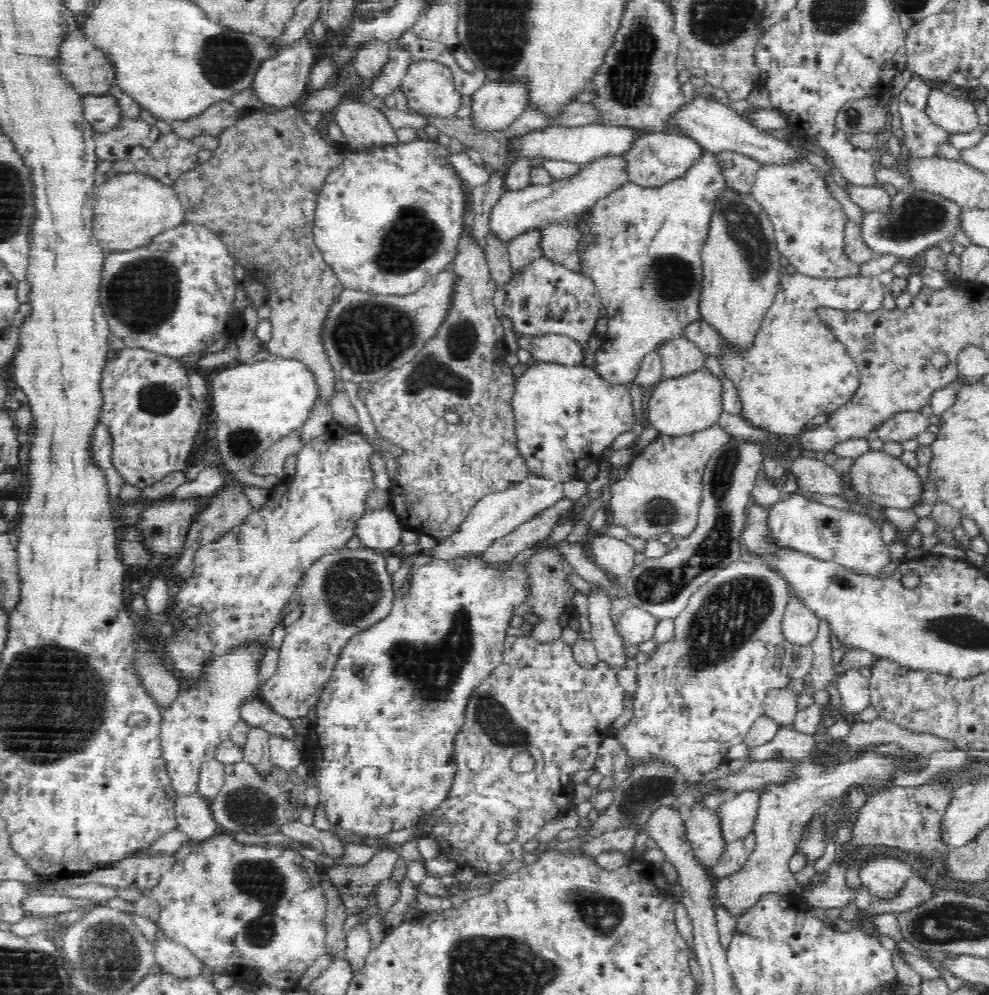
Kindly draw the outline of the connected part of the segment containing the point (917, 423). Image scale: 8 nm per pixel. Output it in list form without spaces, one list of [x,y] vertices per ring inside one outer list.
[[[900,412],[879,426],[878,438],[884,443],[916,440],[918,434],[922,434],[930,428],[928,418],[920,412]]]

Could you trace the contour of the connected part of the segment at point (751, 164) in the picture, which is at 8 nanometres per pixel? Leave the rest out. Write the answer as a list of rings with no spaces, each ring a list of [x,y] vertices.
[[[718,152],[716,155],[723,164],[726,187],[738,196],[750,194],[760,164],[737,152]]]

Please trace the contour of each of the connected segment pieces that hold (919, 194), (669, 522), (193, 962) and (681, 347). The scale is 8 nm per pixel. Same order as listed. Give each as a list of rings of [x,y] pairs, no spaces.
[[[916,188],[902,189],[890,198],[888,212],[863,214],[859,224],[862,242],[872,250],[874,257],[892,255],[910,259],[937,247],[940,242],[954,243],[956,234],[963,231],[963,210],[956,202],[932,192]]]
[[[716,423],[686,436],[657,436],[634,456],[626,478],[610,483],[606,508],[613,524],[624,526],[644,540],[658,539],[663,534],[672,534],[675,540],[690,536],[698,524],[704,469],[714,451],[729,438]]]
[[[165,937],[153,943],[153,951],[161,970],[180,979],[197,977],[204,967],[193,952]]]
[[[672,337],[660,348],[662,374],[666,379],[675,379],[704,369],[706,353],[686,337]]]

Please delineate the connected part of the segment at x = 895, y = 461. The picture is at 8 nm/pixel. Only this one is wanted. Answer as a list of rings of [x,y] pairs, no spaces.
[[[869,450],[855,460],[855,465],[850,470],[852,484],[856,493],[864,496],[866,500],[878,508],[896,508],[896,510],[912,510],[924,504],[922,480],[910,467],[903,464],[899,458],[889,456],[880,450]]]

